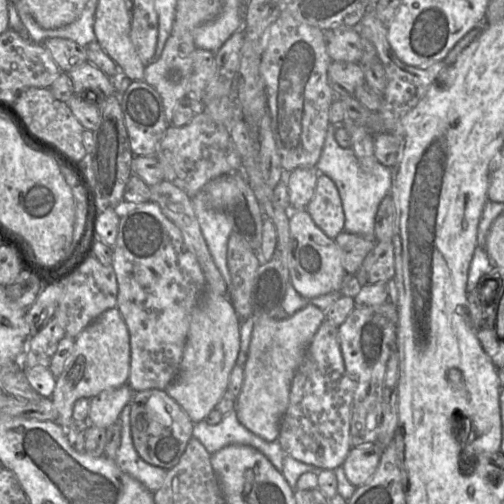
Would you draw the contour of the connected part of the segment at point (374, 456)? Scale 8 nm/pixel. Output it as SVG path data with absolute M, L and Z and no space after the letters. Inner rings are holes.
M376 443L353 446L343 463L345 475L355 487L366 484L374 475L383 452Z

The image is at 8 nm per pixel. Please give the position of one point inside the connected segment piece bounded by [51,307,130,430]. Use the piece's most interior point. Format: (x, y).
(100, 360)

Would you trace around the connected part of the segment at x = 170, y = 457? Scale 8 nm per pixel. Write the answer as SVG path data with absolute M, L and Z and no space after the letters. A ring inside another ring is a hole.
M149 389L135 392L130 407L131 435L139 456L150 465L166 470L173 468L192 437L194 423L165 390Z

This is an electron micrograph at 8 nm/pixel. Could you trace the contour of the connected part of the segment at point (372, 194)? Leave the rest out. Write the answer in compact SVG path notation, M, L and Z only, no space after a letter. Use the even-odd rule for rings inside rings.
M329 125L320 158L316 164L319 172L336 184L345 214L344 230L375 239L375 219L381 201L391 193L392 169L382 165L374 156L358 158L352 148L342 148L336 142L336 126Z

